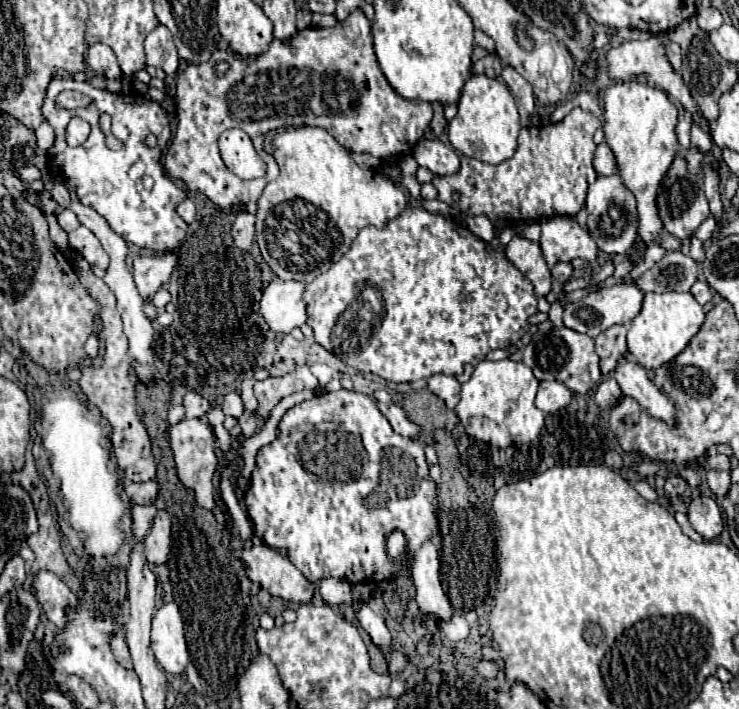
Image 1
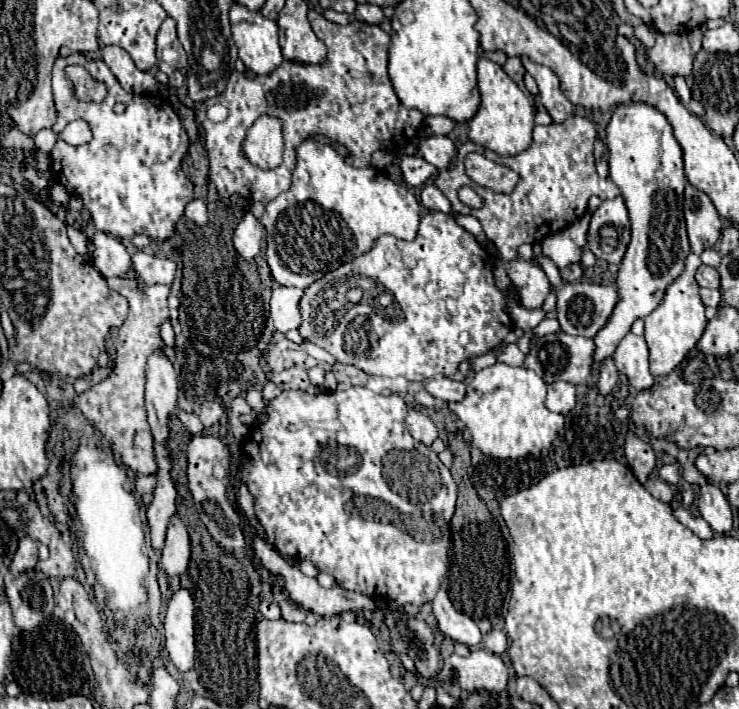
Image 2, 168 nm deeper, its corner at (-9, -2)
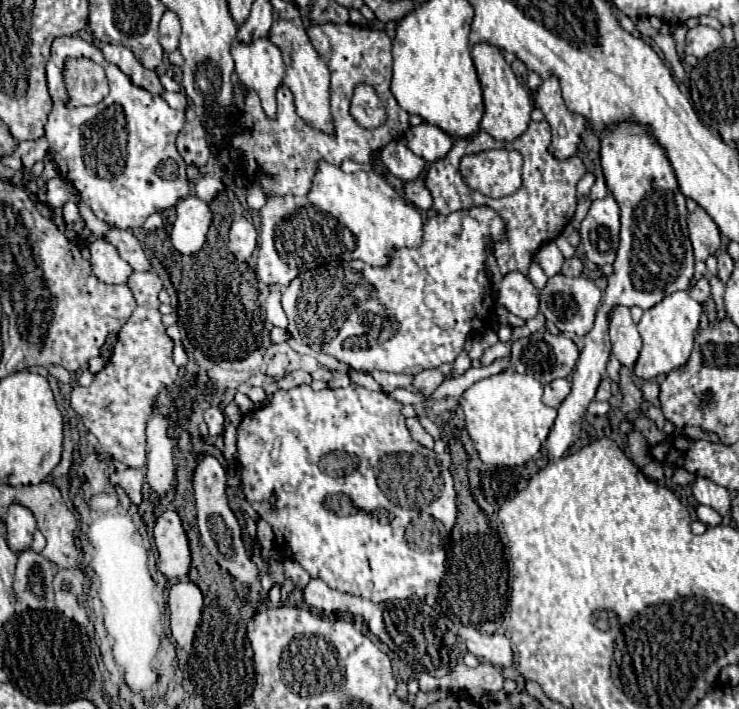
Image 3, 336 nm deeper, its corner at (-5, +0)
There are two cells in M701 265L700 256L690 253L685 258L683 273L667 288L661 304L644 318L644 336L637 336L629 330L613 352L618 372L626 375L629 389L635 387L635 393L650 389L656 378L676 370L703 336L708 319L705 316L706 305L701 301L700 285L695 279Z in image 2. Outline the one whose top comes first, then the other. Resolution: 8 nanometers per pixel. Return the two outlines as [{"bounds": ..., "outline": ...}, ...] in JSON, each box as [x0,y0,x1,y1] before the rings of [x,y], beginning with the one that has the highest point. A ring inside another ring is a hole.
[{"bounds":[644,253,708,379],"outline":[[[690,253],[685,258],[683,273],[667,288],[661,304],[644,318],[644,338],[648,345],[650,372],[655,379],[676,370],[705,332],[708,322],[705,316],[706,305],[701,301],[700,285],[695,279],[701,265],[700,256]]]},{"bounds":[612,333,654,393],"outline":[[[631,333],[624,335],[612,355],[618,372],[626,375],[629,389],[635,393],[650,389],[654,375],[650,372],[648,345],[644,336]]]}]

